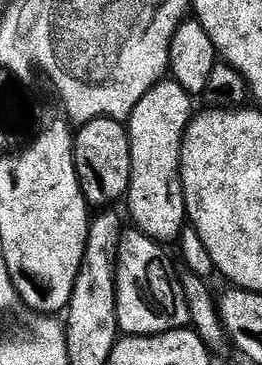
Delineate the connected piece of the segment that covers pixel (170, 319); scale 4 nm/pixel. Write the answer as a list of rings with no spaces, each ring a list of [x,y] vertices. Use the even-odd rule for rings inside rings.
[[[128,229],[121,232],[121,240],[117,249],[117,262],[116,262],[116,278],[117,278],[117,313],[118,313],[118,326],[126,335],[159,335],[165,331],[181,331],[191,326],[190,321],[190,303],[184,297],[184,289],[182,288],[182,281],[179,272],[174,272],[174,267],[170,264],[170,259],[166,256],[167,248],[156,242],[154,239],[147,237],[142,231],[137,229]]]

